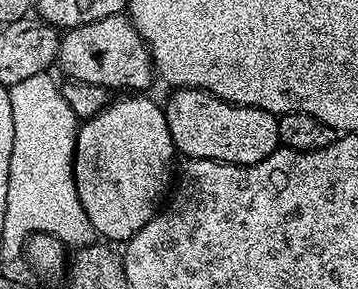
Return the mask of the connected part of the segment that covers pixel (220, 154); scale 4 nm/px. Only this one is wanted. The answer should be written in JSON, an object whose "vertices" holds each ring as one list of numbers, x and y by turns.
{"vertices":[[179,88,172,93,169,101,164,101,167,130,171,130,173,147,189,160,218,160,224,164,258,164,263,162,281,144,278,117,267,110,259,110,242,104,232,104,210,92,198,88]]}

